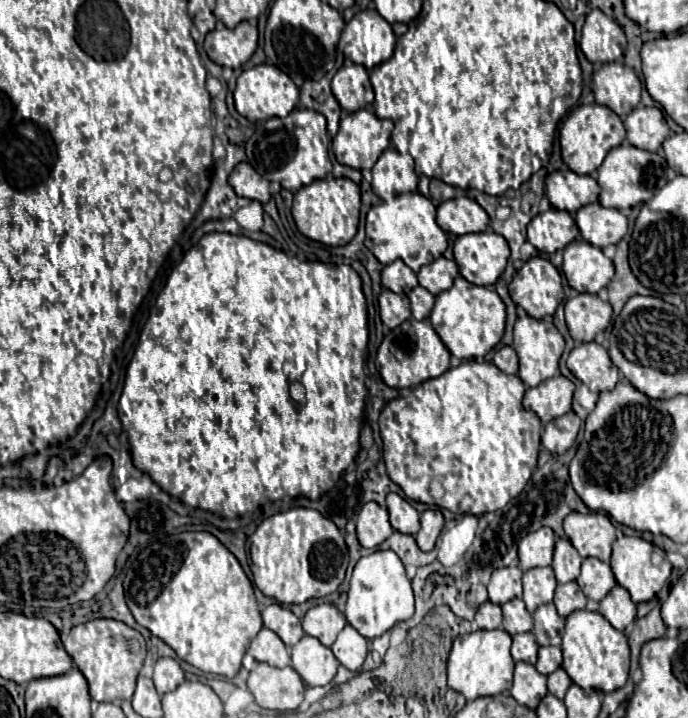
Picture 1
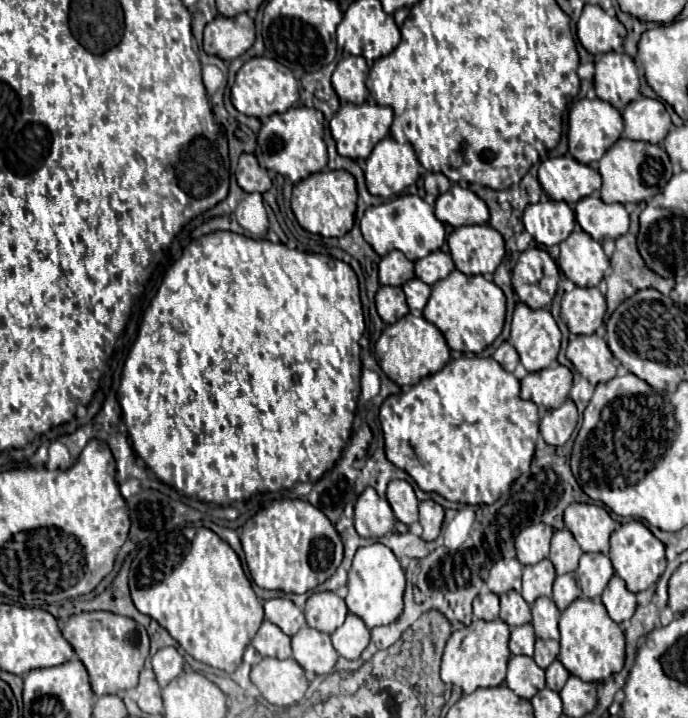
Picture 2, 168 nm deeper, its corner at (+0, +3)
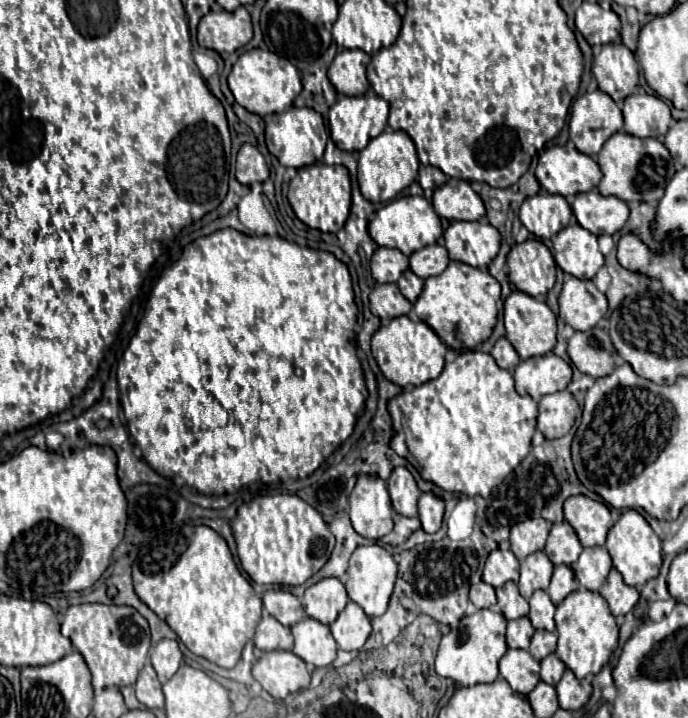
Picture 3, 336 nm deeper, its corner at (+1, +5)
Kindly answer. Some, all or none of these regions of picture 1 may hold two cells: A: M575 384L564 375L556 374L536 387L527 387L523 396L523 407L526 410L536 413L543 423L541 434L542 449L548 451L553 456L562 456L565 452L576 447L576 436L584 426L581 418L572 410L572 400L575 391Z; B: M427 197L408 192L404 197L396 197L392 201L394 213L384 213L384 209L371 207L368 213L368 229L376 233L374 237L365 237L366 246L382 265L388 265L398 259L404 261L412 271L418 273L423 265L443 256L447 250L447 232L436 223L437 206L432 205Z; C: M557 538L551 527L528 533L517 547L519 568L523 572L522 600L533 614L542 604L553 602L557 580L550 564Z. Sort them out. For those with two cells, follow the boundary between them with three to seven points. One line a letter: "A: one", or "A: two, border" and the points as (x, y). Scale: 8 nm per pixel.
A: two, border (571, 410), (557, 416), (543, 424)
B: one
C: two, border (549, 566), (534, 566), (522, 571)

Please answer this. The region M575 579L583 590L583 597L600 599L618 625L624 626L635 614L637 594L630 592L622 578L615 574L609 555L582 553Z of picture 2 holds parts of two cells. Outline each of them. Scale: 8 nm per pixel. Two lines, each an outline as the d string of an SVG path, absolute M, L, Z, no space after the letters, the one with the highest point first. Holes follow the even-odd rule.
M582 553L575 579L583 590L583 597L598 600L615 570L607 554Z
M614 574L599 599L610 618L618 625L624 626L636 612L636 595L626 588L622 578Z

